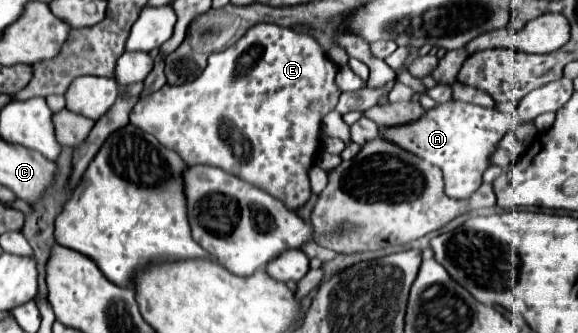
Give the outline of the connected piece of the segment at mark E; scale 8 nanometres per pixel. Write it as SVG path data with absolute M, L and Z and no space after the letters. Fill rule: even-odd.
M257 23L253 27L247 29L247 33L231 47L227 47L225 51L219 51L219 53L213 53L209 57L209 63L205 67L205 71L191 83L185 83L185 85L179 85L179 87L173 87L173 85L163 85L157 93L149 95L149 97L141 97L137 101L137 107L131 111L131 123L135 127L139 127L141 131L145 133L151 133L159 143L163 143L163 147L167 149L173 149L181 155L181 159L187 163L187 165L213 165L213 167L219 167L231 175L237 175L239 179L245 179L249 183L255 183L257 187L261 187L263 191L267 191L269 195L273 195L275 199L283 201L287 207L291 209L297 209L301 207L309 195L311 195L311 187L309 187L309 177L307 177L307 171L309 167L315 163L315 157L317 157L317 149L321 147L321 139L317 137L319 133L319 127L321 127L321 119L331 111L331 107L335 107L341 91L335 87L335 73L337 73L337 65L333 61L327 59L323 47L319 45L319 41L311 35L299 35L295 33L293 29L287 29L287 27L279 27L275 23Z

